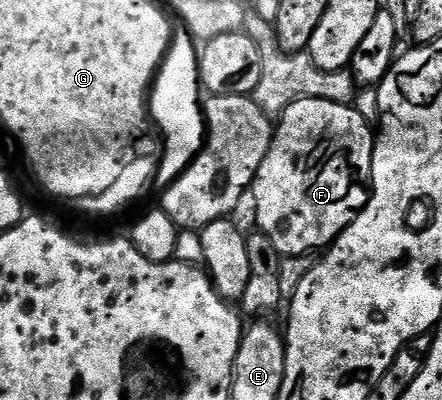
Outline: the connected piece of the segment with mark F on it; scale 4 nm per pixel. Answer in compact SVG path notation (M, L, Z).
M311 97L290 103L290 107L286 107L286 111L280 114L278 124L272 134L270 151L266 155L266 159L262 159L262 167L258 167L258 175L252 181L250 197L256 200L256 221L260 224L257 225L259 230L267 234L274 243L274 247L278 247L281 255L289 259L294 256L311 254L315 251L314 249L321 248L320 250L323 250L325 247L331 246L332 242L336 240L336 236L362 212L366 207L372 188L372 164L374 163L376 142L373 126L363 118L360 110L351 104L343 105L337 101L328 101L324 97Z

